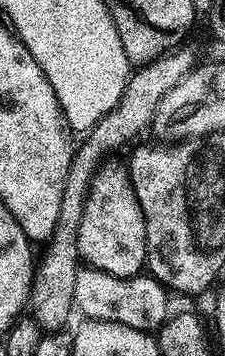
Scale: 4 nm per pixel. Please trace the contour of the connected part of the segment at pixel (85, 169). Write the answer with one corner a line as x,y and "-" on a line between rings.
186,46
179,47
177,50
167,52
166,55
161,56
159,60
154,60
151,64
141,65
130,76
126,82
126,89
120,98
120,102
108,114
104,114
96,122
96,126
91,128
89,132
85,133
83,144
79,143
74,149
74,157
68,166
66,173
66,181
64,182
64,198
60,198
60,215
56,218
56,226
52,230
49,240
45,241
46,248
36,260
36,267
34,269
34,281
30,287
30,303
28,305
29,315
38,323
38,327
42,329
43,333
58,332
65,329
70,323
70,312
75,311
74,295
76,294
76,274
80,267
80,257
78,255
78,235
80,234
80,218
84,212
86,205
86,194
90,189
90,179
94,176
99,164
109,148
114,148
120,144
126,144
133,138
137,132
147,131
148,125
154,116
154,111
157,104
162,99
164,94
176,85
189,71
194,68
196,59
192,53
186,49

